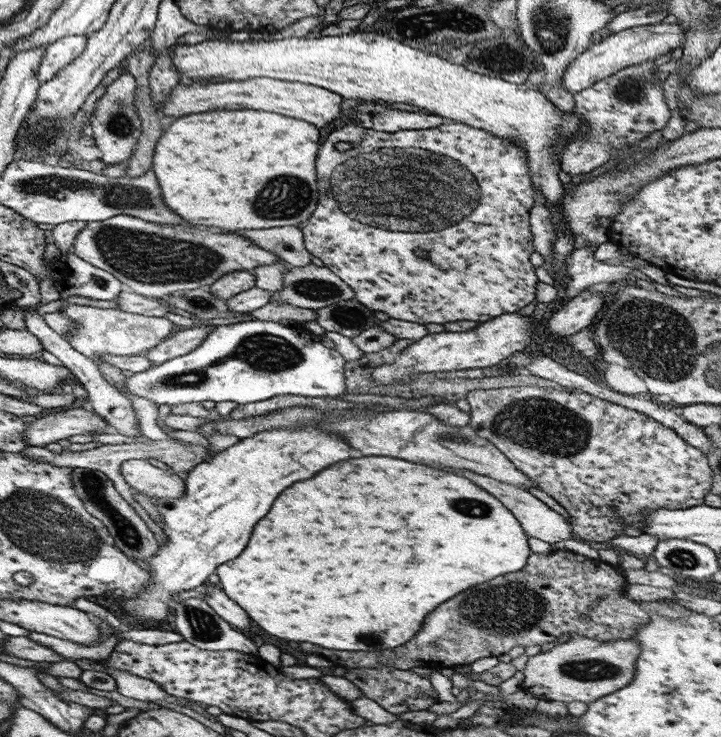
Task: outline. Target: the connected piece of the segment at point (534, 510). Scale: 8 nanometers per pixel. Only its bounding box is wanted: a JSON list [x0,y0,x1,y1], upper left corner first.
[443,468,576,544]

